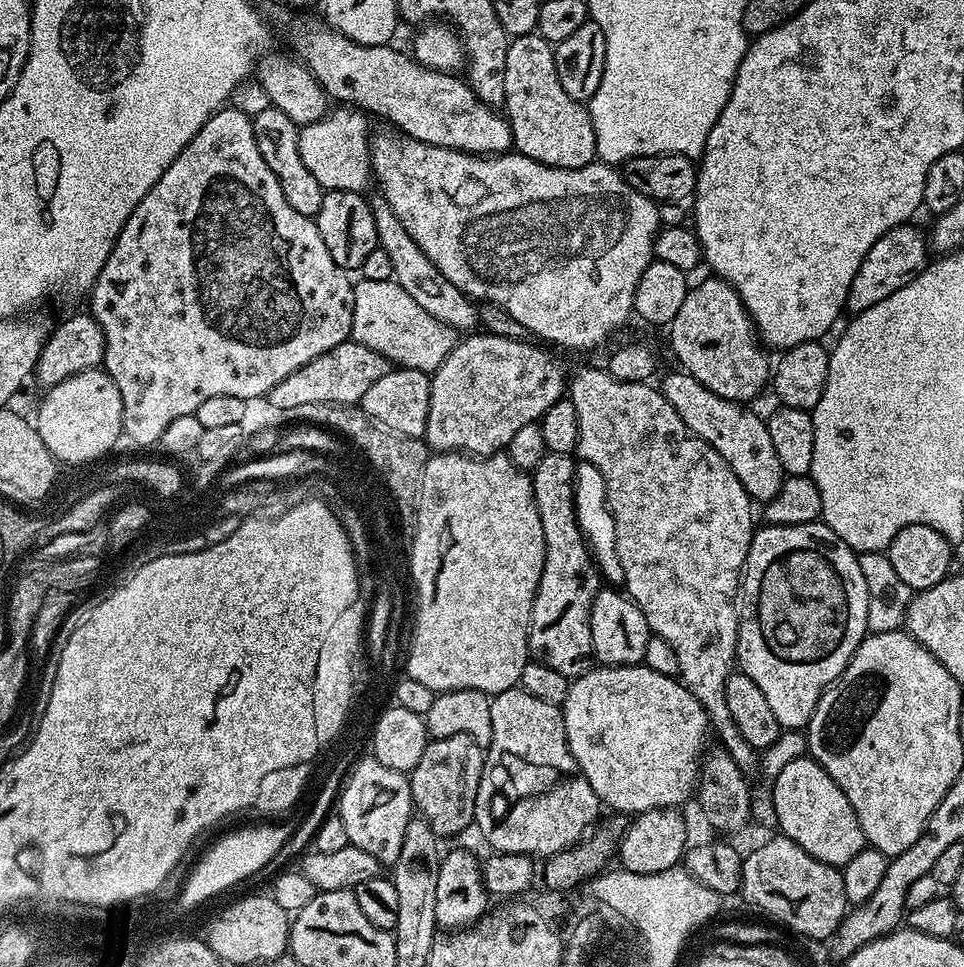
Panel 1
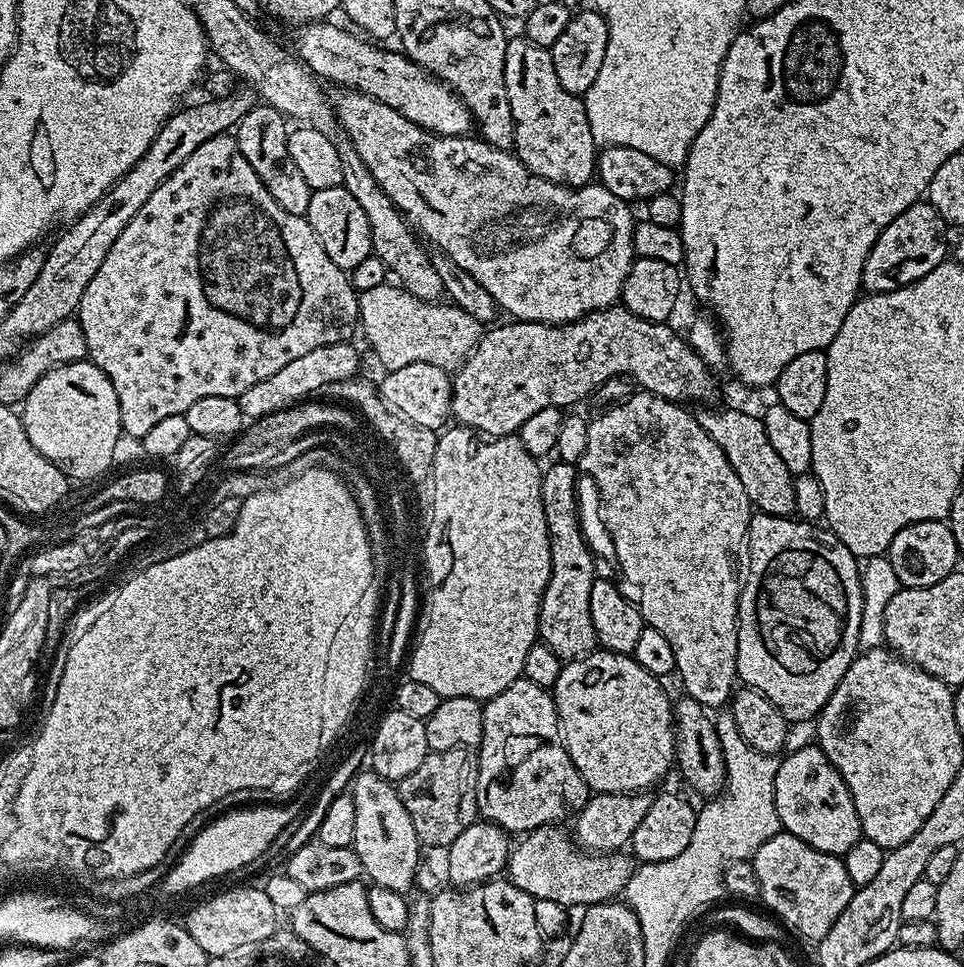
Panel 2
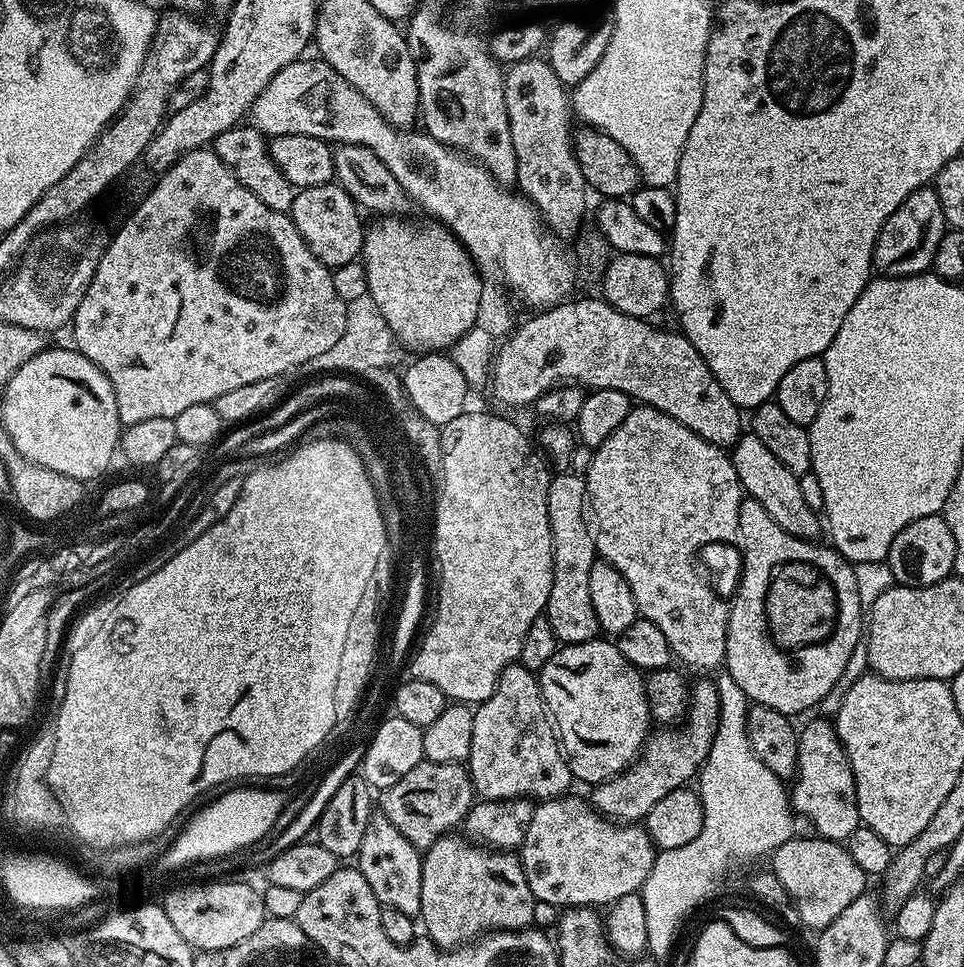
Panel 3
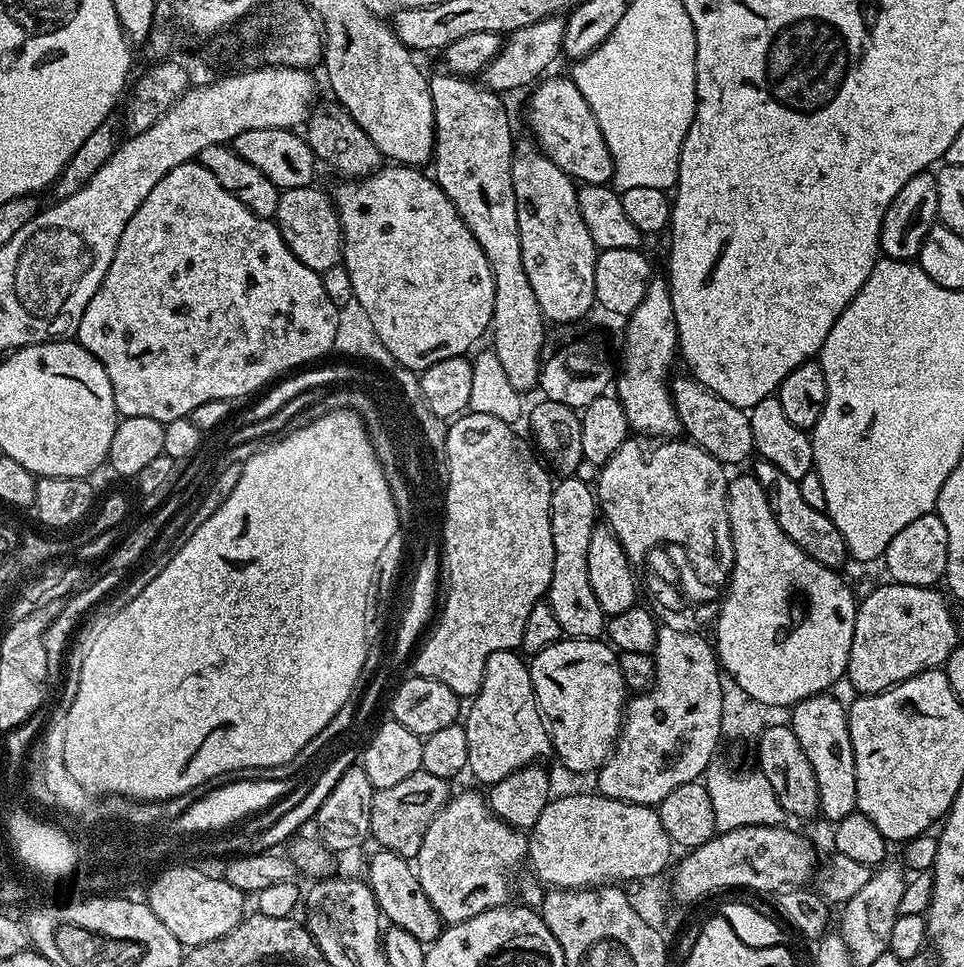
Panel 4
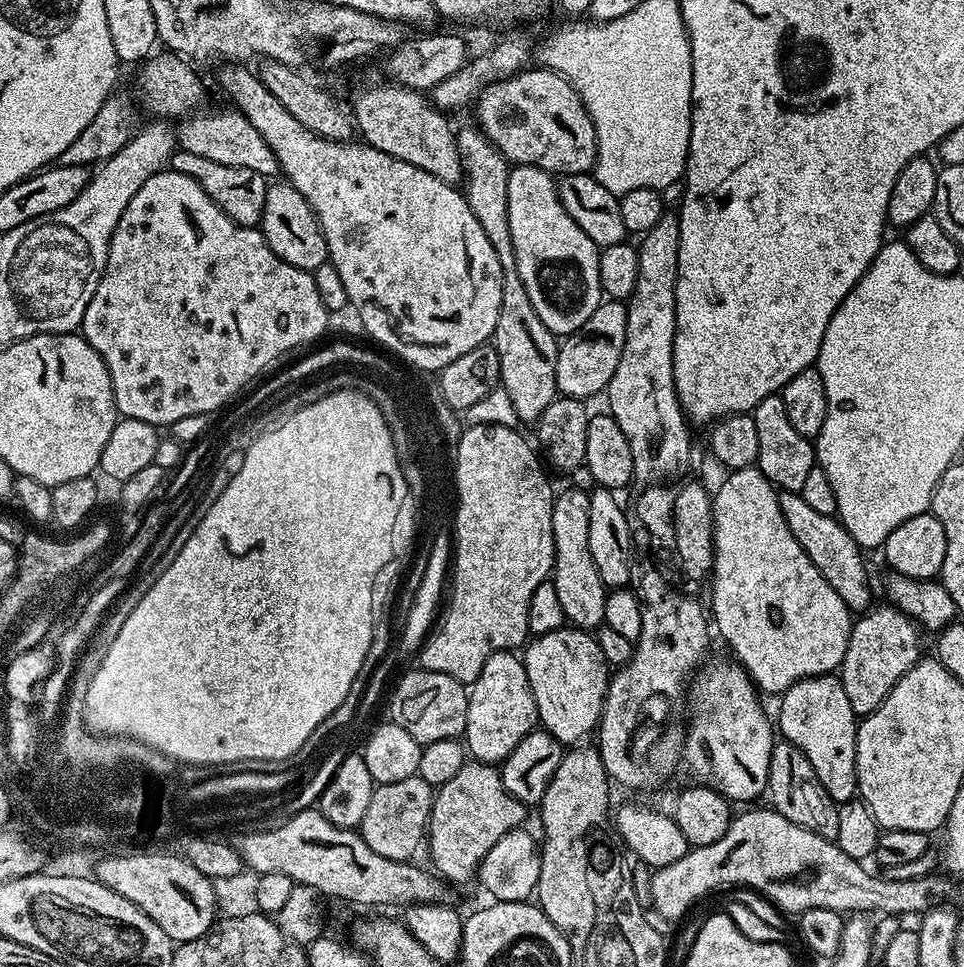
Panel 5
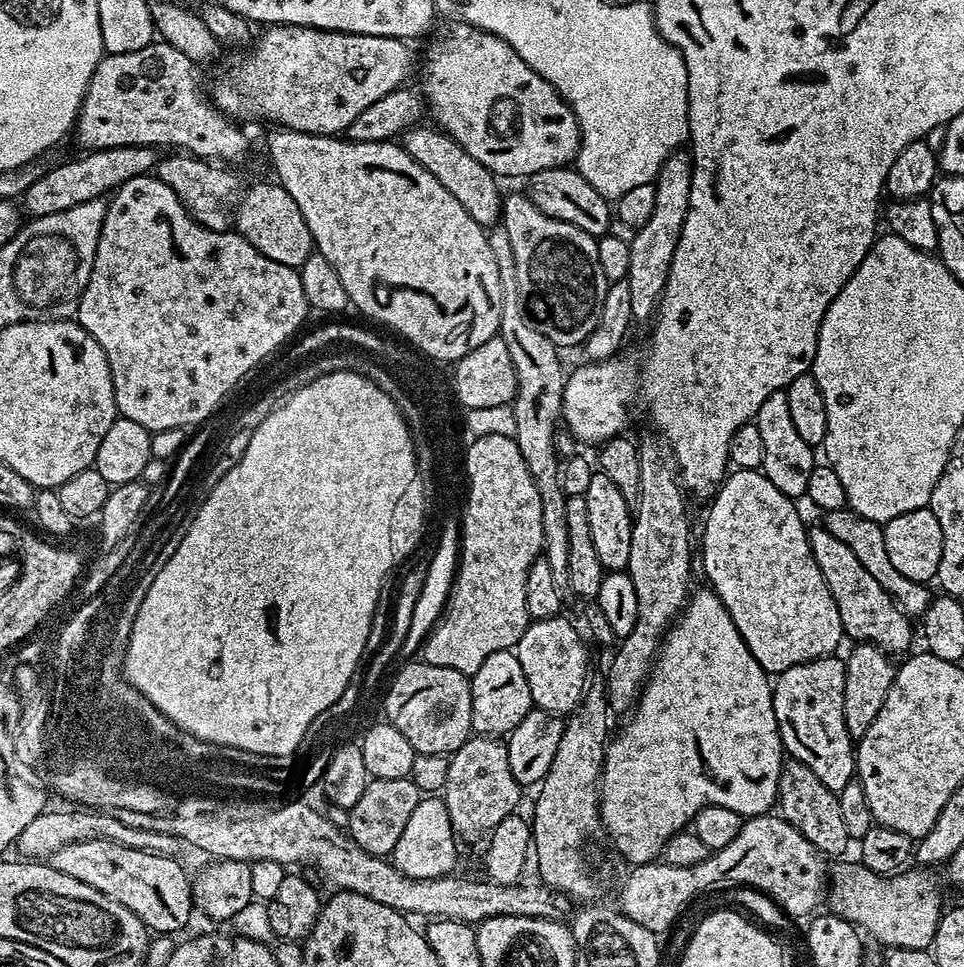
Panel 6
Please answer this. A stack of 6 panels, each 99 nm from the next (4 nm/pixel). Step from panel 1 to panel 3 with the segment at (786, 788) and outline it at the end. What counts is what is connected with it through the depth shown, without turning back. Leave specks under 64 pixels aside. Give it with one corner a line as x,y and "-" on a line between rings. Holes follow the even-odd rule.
828,718
813,719
798,732
798,766
790,784
790,807
797,817
805,816
812,823
811,831
815,835
844,842
856,828
861,827
854,774
833,721

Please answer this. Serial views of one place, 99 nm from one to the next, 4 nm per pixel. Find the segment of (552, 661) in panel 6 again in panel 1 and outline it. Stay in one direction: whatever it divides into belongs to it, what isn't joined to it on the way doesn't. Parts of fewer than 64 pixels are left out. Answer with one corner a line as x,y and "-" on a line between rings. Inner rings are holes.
643,663
592,666
589,672
583,672
569,683
562,711
570,750
601,805
609,804
616,814
684,806
688,795
697,791
700,751
704,739
710,736
707,710
677,677
658,674
658,670
650,670

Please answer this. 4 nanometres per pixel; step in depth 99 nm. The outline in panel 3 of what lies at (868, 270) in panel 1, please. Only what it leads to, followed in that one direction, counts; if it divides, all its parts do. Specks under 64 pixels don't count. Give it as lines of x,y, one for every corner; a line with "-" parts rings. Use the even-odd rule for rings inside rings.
925,186
914,190
890,218
882,226
882,230
876,239
874,254
872,255
872,267
880,276
919,276
927,273
934,262
934,254
938,254
938,242
942,242
946,225
942,214
942,202
938,198
935,187

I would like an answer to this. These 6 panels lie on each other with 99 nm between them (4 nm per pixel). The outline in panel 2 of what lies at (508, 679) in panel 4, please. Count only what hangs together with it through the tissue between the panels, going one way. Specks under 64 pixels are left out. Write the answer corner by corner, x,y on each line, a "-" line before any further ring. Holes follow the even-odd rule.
523,678
510,682
502,694
498,694
494,699
484,704
484,713
482,714
482,742
478,749
478,790
476,791
476,811
489,824
496,824
503,828
509,834
527,834
533,832
535,828
547,828
555,825
557,822
571,817
573,814
580,812
582,806
587,802
590,795
588,784
578,774
574,762
570,758
568,751
564,749
564,737
560,734
560,719
556,713
556,701
553,693
542,686
534,686
534,682

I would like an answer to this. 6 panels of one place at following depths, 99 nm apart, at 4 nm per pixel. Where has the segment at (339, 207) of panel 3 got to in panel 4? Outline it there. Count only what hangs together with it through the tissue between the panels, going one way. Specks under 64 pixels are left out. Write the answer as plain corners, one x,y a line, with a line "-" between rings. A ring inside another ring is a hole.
316,187
283,189
274,219
280,225
282,238
286,246
290,246
294,258
310,266
310,270
321,273
341,263
342,237
333,197

